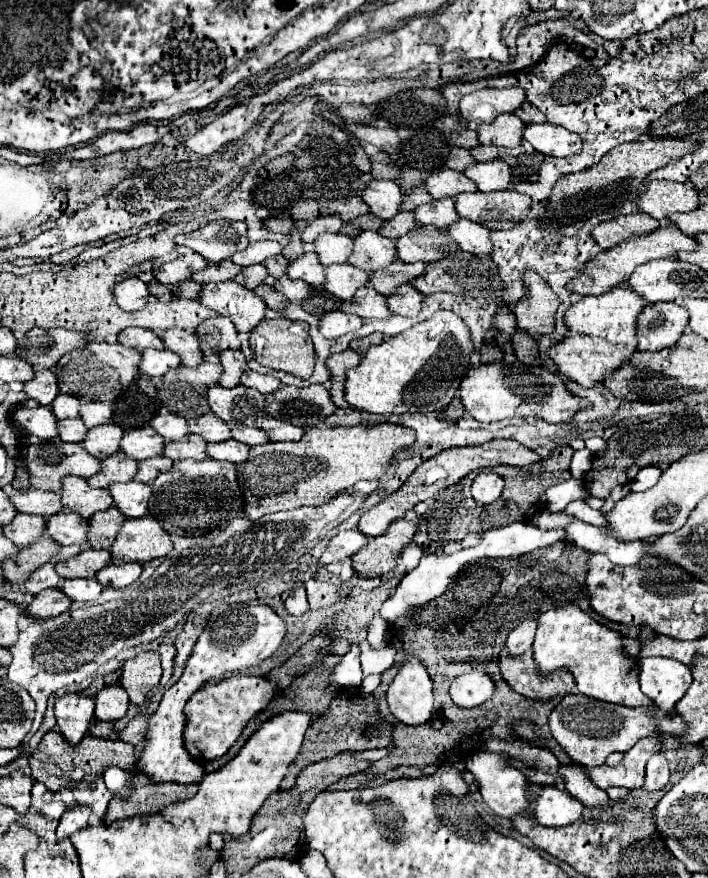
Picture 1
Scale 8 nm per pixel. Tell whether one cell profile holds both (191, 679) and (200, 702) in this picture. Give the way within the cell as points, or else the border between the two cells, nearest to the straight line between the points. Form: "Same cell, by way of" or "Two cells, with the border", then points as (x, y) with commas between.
Two cells, with the border (184, 738), (184, 730), (187, 724), (184, 712), (186, 702), (196, 693), (196, 690), (201, 690), (204, 686), (219, 684), (222, 680), (233, 676)

